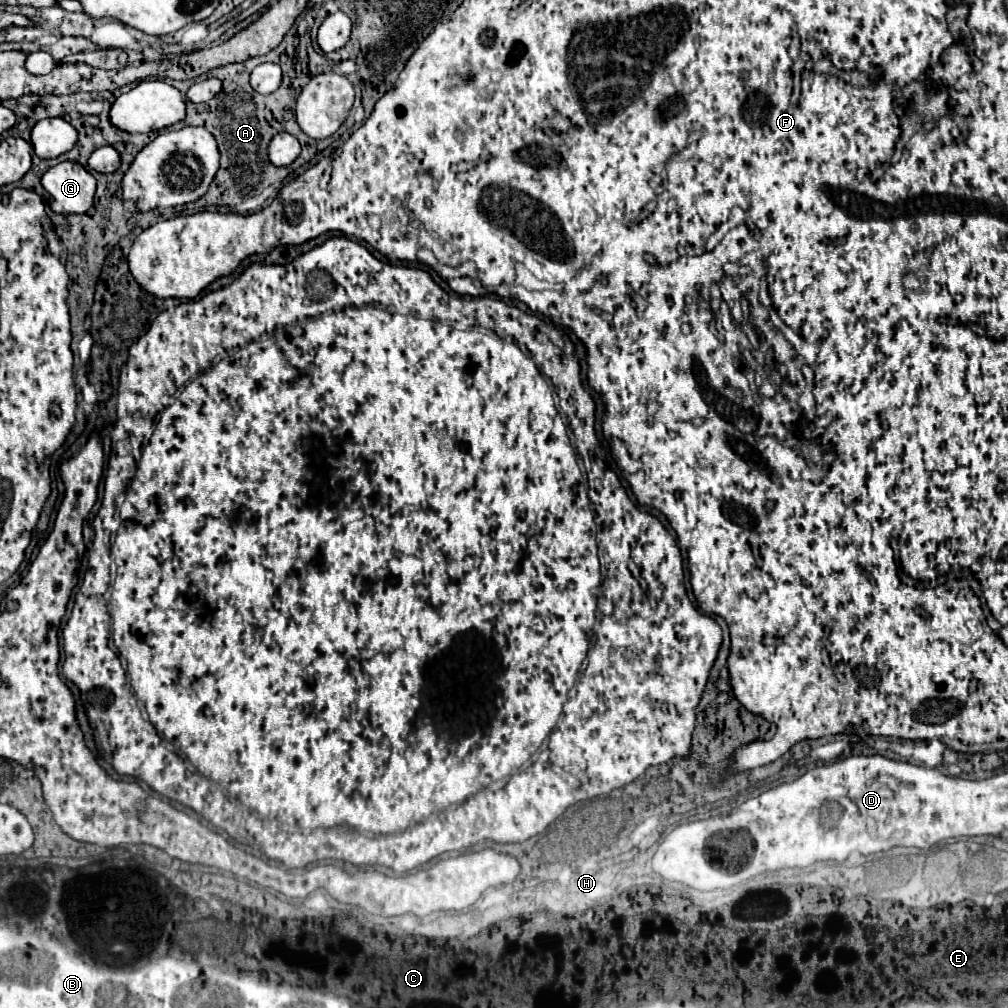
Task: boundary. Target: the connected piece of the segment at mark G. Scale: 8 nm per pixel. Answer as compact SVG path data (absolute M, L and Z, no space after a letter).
M60 162L42 176L50 194L50 208L58 214L82 214L92 206L96 178L78 162Z

